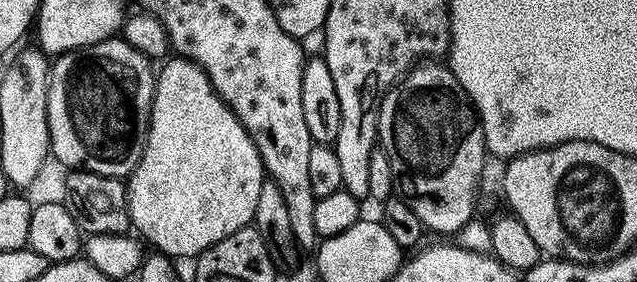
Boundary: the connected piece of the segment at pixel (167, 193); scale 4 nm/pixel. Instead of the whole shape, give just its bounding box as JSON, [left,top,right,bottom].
[126,58,266,258]

